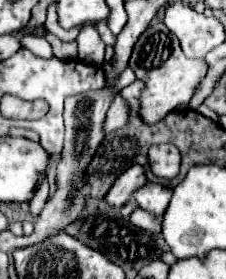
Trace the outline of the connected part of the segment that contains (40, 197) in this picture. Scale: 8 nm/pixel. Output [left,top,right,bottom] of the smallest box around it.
[29,177,49,218]

